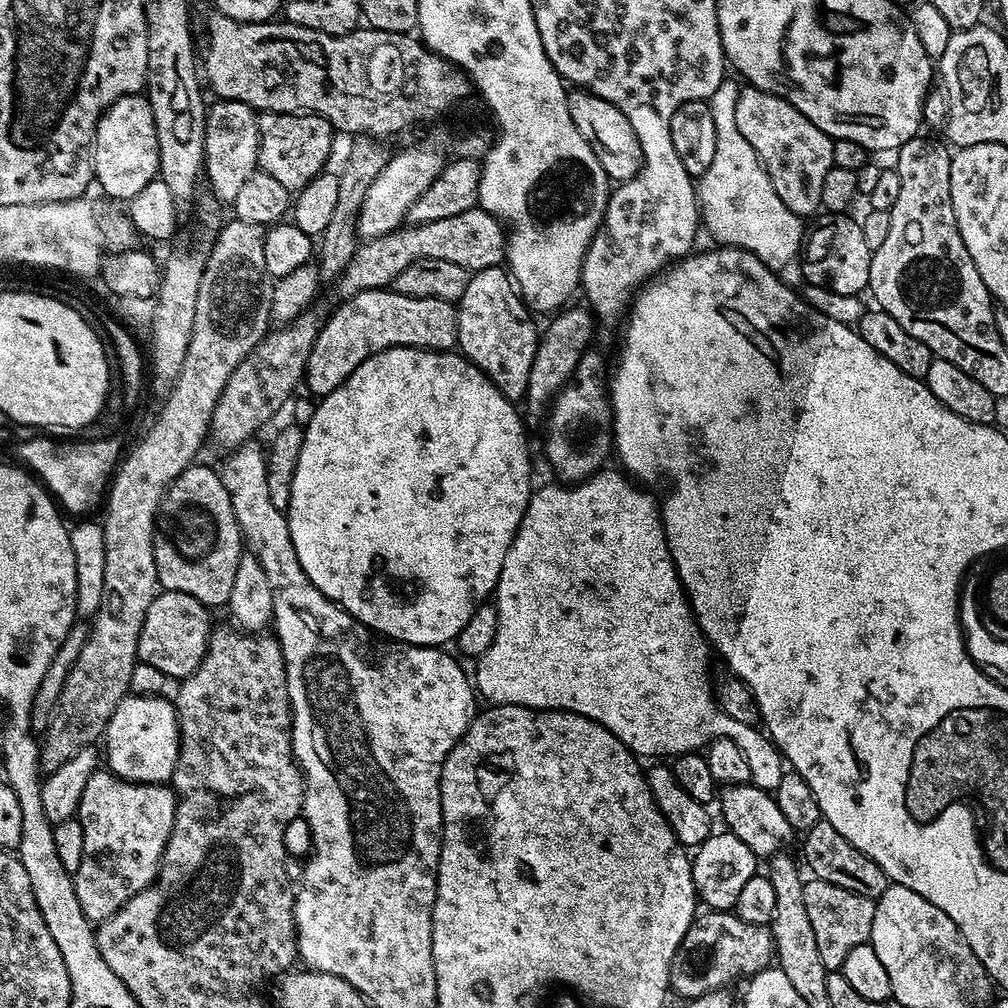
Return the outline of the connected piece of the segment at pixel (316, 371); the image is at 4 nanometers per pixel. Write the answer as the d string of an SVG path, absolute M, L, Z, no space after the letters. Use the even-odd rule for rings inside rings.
M377 290L374 292L360 292L356 296L349 296L343 301L344 305L333 314L329 320L325 319L320 326L320 333L312 347L308 365L304 371L303 383L308 384L310 391L316 398L329 396L366 358L378 354L387 348L430 348L433 352L446 352L457 347L458 318L456 304L450 300L438 298L410 298L391 290Z

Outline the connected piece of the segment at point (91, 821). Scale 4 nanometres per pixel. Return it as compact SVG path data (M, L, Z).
M97 770L82 790L78 819L82 826L82 862L74 874L78 902L93 922L108 920L134 894L149 888L160 870L160 859L170 830L174 826L176 793L163 784L135 784L126 782L107 770Z

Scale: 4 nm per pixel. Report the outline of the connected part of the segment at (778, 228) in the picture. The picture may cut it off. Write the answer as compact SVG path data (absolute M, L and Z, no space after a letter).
M726 78L708 100L710 110L714 114L716 153L714 162L710 162L710 170L706 170L703 176L699 177L698 207L703 227L708 227L708 232L716 239L713 241L717 245L746 250L759 258L767 268L780 274L792 259L795 261L801 255L806 239L806 224L801 217L794 214L794 210L786 206L786 202L782 202L782 198L778 198L778 190L774 190L768 172L760 162L760 155L754 150L754 146L750 146L750 142L746 142L746 138L742 138L742 130L738 130L738 122L734 122L734 106L738 102L740 90L739 83L735 84L732 78Z

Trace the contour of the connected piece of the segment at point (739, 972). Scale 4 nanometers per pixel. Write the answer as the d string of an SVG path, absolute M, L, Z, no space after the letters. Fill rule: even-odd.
M708 910L703 914L697 915L693 919L690 930L686 930L686 938L682 938L672 959L670 988L675 995L677 992L678 995L684 996L683 998L701 996L719 988L728 988L731 980L742 979L741 981L743 981L745 978L751 978L762 969L769 967L774 960L776 944L772 940L771 927L742 922L742 918L738 918L735 911L732 910L726 912Z

